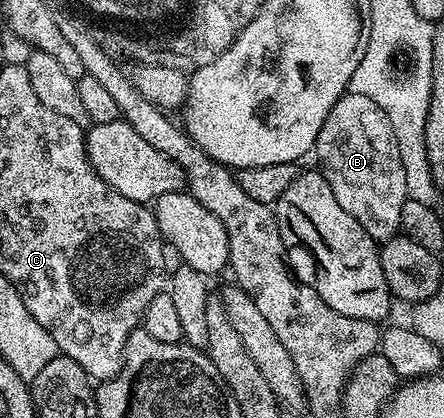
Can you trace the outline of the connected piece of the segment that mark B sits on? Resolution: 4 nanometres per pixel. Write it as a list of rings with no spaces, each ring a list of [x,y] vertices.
[[[345,92],[330,110],[326,122],[322,122],[314,156],[320,159],[319,171],[324,173],[326,182],[330,182],[334,198],[338,198],[342,210],[346,210],[346,214],[356,219],[362,230],[366,230],[366,234],[370,234],[377,242],[383,242],[401,231],[402,206],[409,199],[406,190],[406,170],[402,170],[402,158],[398,154],[398,142],[394,138],[390,118],[386,118],[378,102],[370,102],[370,98],[362,94]]]

